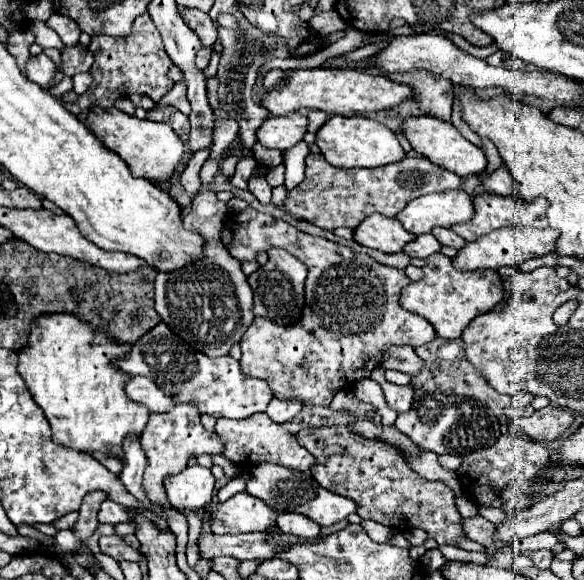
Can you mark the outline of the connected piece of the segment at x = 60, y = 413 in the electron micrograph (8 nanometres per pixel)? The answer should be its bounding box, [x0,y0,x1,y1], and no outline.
[17,314,149,456]

